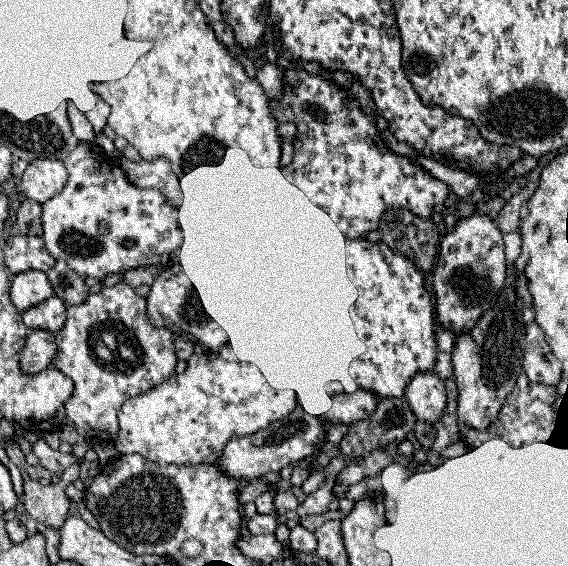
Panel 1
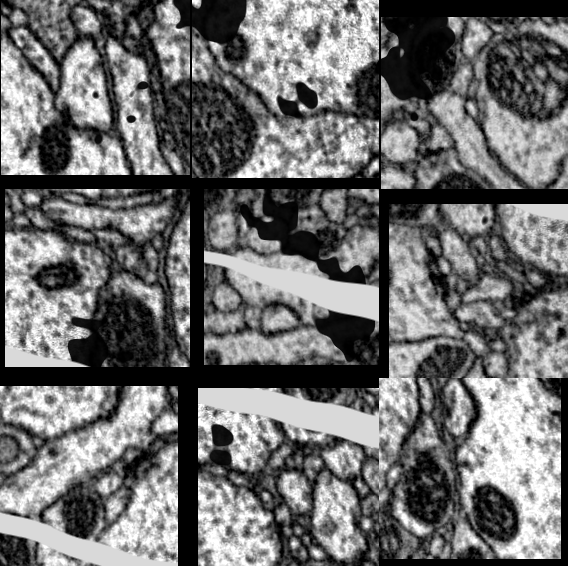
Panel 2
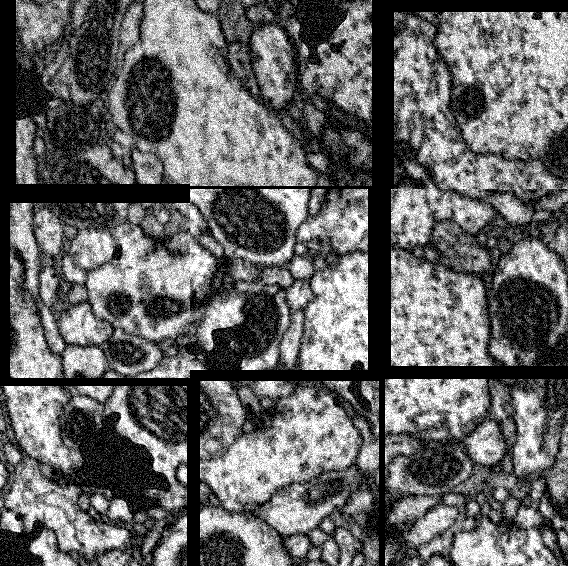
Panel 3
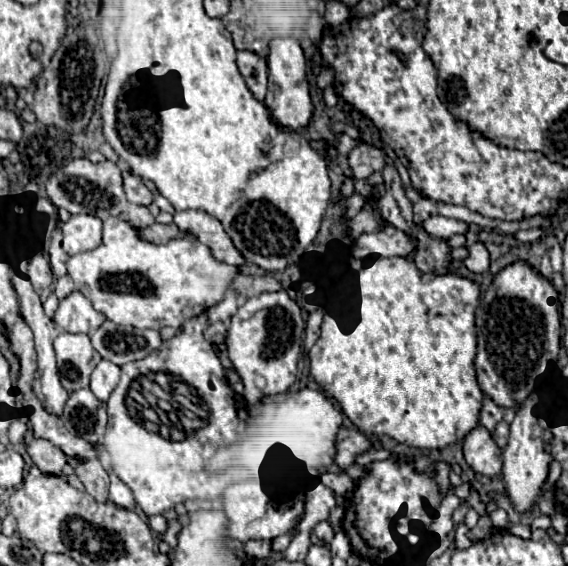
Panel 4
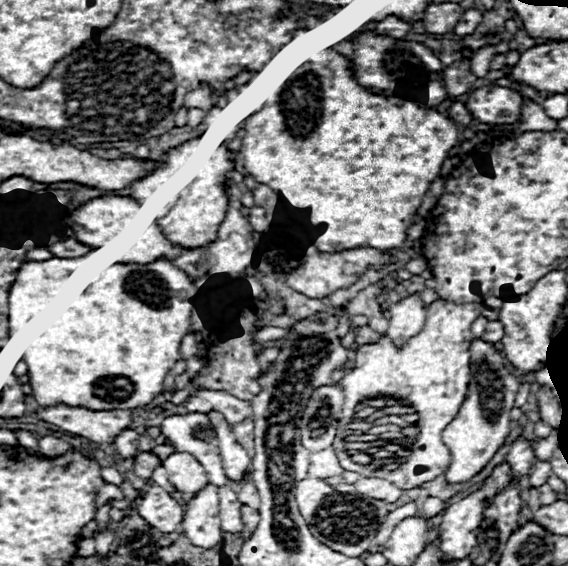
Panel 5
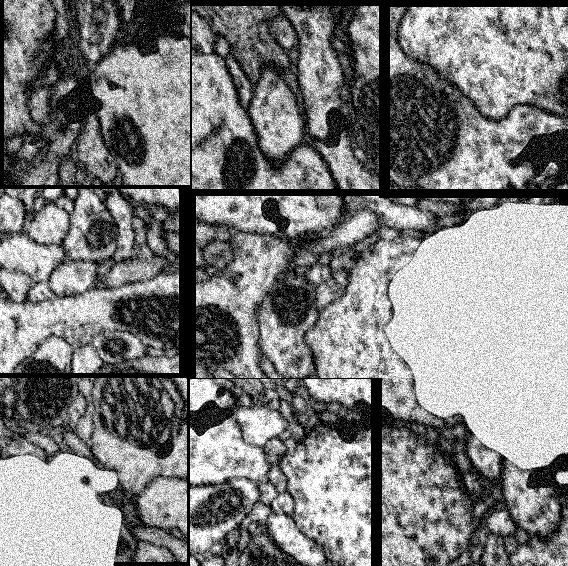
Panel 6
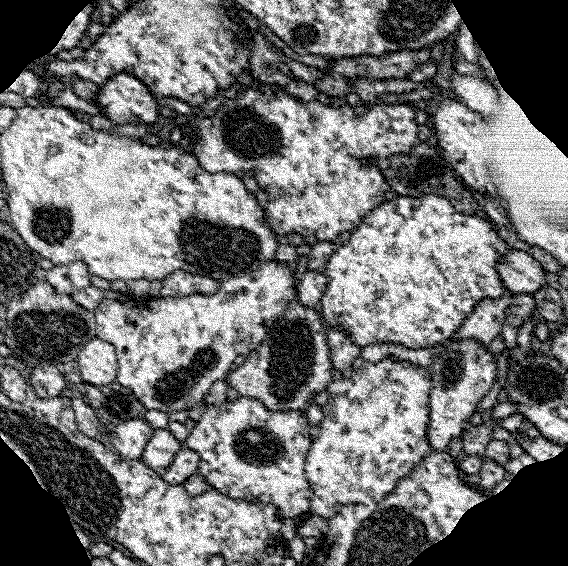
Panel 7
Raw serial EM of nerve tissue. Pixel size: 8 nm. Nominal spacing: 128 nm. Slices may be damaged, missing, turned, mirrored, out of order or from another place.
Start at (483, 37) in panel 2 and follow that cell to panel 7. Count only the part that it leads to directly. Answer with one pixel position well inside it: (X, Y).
(186, 464)

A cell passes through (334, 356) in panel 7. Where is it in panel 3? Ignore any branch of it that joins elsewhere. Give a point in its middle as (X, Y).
(289, 351)

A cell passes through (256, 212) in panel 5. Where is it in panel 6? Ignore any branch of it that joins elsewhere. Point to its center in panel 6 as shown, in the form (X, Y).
(318, 274)

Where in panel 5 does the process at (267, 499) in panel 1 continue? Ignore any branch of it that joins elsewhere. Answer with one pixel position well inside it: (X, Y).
(528, 319)

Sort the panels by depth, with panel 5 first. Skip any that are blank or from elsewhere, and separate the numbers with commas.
5, 6, 2, 4, 3, 1, 7

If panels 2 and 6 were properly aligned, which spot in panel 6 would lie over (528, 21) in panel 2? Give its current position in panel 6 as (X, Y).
(135, 347)

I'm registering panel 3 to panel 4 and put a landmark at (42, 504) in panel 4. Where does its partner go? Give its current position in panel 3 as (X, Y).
(39, 512)

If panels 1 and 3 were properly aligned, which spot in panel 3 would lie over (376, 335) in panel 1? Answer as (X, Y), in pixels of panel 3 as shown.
(438, 358)

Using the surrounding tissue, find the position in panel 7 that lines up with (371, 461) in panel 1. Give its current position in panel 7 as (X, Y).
(527, 366)

